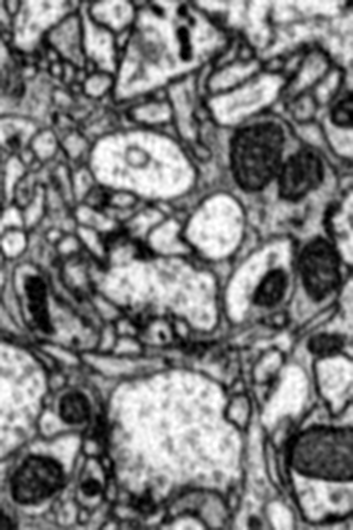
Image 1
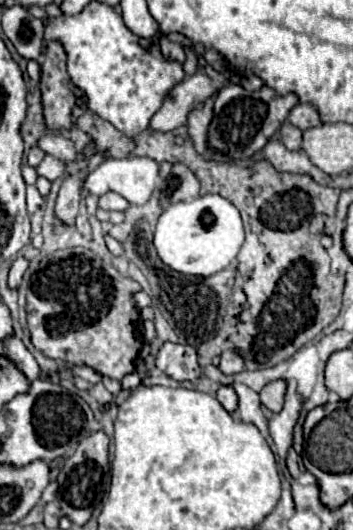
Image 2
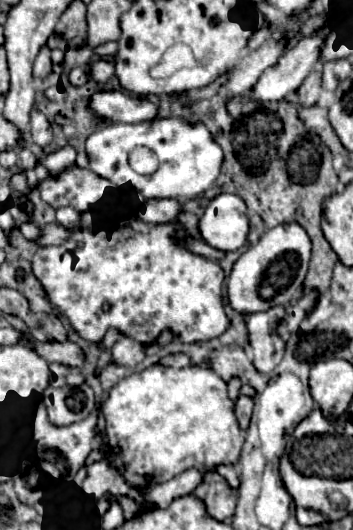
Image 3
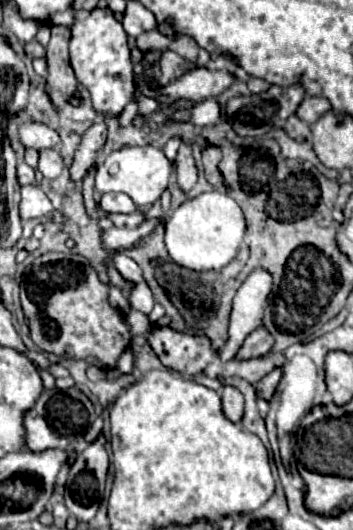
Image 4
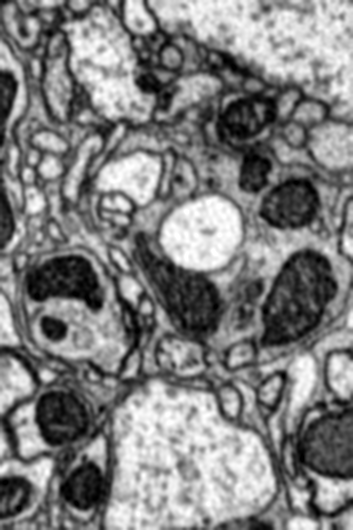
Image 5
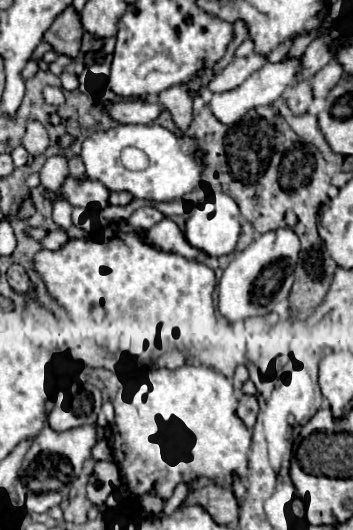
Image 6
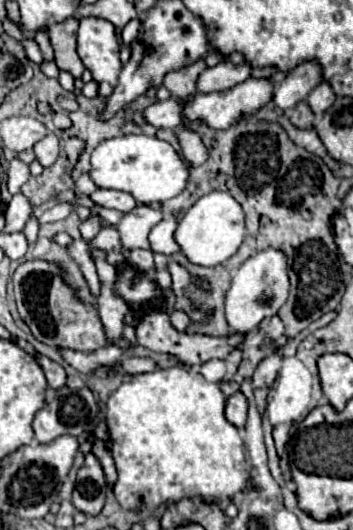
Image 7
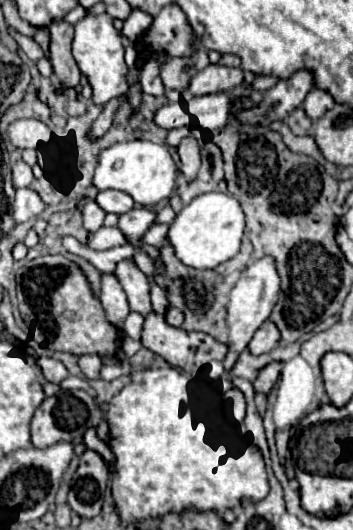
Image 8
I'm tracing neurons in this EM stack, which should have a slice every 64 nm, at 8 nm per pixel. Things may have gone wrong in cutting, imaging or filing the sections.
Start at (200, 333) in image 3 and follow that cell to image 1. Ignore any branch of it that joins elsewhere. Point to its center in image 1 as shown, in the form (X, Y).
(145, 287)

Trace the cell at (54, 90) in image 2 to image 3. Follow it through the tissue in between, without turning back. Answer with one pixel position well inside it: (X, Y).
(72, 27)

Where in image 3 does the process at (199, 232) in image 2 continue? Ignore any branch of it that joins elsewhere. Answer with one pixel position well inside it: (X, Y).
(224, 225)

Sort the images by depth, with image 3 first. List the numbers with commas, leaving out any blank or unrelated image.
3, 6, 1, 7, 8, 4, 5, 2

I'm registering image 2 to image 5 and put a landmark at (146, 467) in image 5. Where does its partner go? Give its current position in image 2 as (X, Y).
(146, 467)

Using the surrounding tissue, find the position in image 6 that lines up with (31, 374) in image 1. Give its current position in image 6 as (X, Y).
(37, 373)

